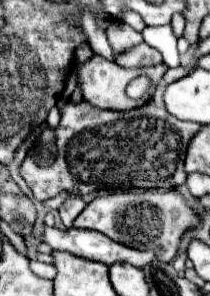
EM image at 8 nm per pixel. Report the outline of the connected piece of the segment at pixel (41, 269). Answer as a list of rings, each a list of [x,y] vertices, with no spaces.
[[[30,261],[30,269],[34,275],[38,277],[46,277],[46,279],[52,279],[54,277],[54,267],[48,265],[48,263],[38,263],[38,261]]]

